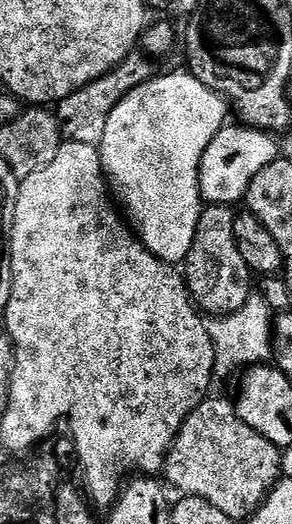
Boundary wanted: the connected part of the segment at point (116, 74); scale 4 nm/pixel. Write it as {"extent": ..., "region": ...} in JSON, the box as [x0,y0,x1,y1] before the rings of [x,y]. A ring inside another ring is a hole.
{"extent":[55,55,154,146],"region":[[[131,55],[122,65],[118,65],[107,75],[95,79],[87,87],[75,91],[70,97],[63,99],[56,106],[55,116],[61,124],[61,135],[64,140],[100,146],[103,131],[107,127],[107,119],[114,107],[135,87],[139,87],[154,76],[154,62],[144,56],[141,56],[142,58],[137,56]]]}

